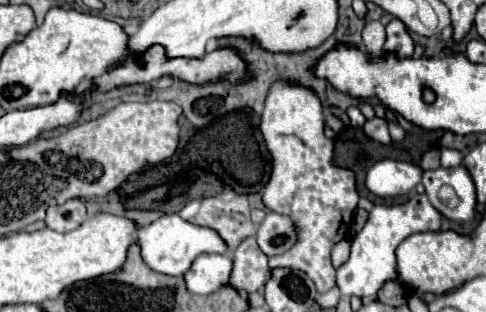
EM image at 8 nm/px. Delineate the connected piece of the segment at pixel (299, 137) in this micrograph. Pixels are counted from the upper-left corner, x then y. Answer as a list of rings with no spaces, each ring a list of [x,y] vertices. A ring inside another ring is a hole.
[[[275,82],[267,94],[259,128],[273,160],[269,182],[261,190],[263,204],[271,212],[289,216],[297,232],[297,240],[287,252],[269,258],[269,268],[279,268],[279,266],[297,268],[305,272],[315,282],[317,292],[323,294],[335,286],[335,268],[331,266],[331,256],[329,256],[331,248],[347,236],[347,229],[351,224],[351,212],[355,212],[357,208],[359,196],[355,190],[355,174],[347,168],[333,166],[333,140],[325,136],[323,108],[319,98],[307,88],[301,88],[291,82]],[[343,208],[349,208],[349,222],[345,222],[343,218]]]

